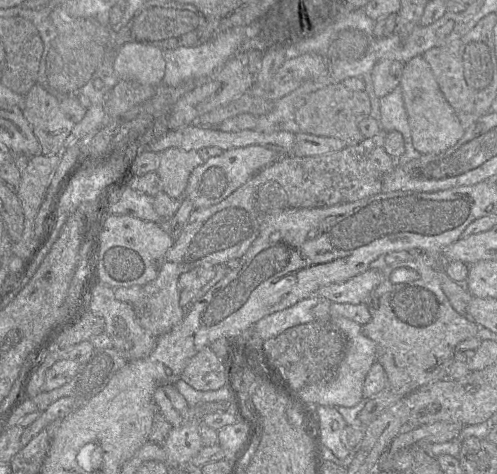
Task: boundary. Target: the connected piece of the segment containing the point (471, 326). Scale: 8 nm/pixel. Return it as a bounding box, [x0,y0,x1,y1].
[358,252,479,426]

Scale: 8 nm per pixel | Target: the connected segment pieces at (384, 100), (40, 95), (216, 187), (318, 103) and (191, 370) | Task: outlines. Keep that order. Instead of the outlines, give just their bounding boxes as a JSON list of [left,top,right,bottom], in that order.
[[379,86,421,165],[22,83,75,156],[182,145,277,209],[295,83,371,146],[180,346,226,391]]

